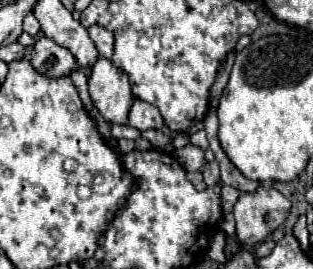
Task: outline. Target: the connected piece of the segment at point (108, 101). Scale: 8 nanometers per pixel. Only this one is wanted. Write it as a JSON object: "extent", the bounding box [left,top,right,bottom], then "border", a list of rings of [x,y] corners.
{"extent":[89,57,133,125],"border":[[[97,57],[89,75],[89,95],[95,107],[109,123],[127,125],[127,113],[133,103],[129,77],[109,59]]]}

